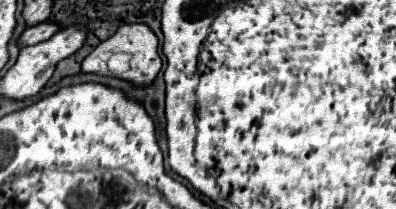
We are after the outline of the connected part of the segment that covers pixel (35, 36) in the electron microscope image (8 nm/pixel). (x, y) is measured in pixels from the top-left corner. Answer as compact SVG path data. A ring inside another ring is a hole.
M43 22L43 24L37 24L37 26L27 28L27 30L19 36L17 42L19 42L21 48L25 48L25 46L33 46L33 44L39 44L39 42L49 40L57 30L59 30L57 24L53 24L53 22Z

